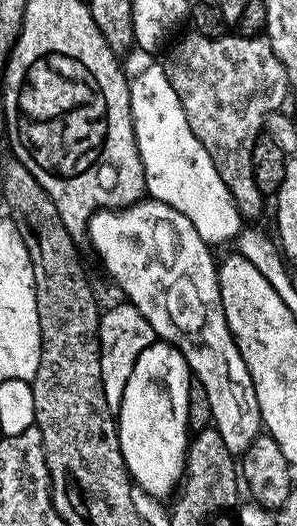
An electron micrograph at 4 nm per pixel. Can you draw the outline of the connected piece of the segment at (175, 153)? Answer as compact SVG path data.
M161 64L150 65L135 77L133 74L130 112L134 114L134 137L144 163L147 194L180 211L207 243L233 242L244 228L244 218L228 187L224 187L224 179L220 179L208 151L204 151L200 139L192 135L184 107L180 107L180 99Z

